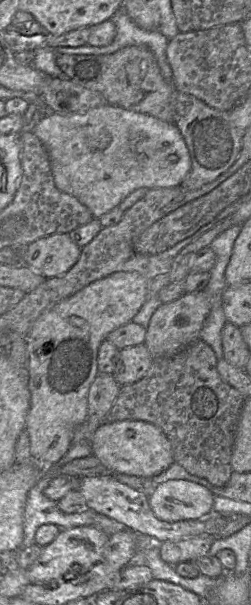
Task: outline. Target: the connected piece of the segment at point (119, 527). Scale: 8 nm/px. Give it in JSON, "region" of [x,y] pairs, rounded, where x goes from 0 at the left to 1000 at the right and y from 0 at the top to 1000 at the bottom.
{"region":[[[171,772],[159,792],[112,813],[92,856],[92,894],[80,907],[139,899],[139,881],[171,866],[219,866],[239,874],[371,869],[430,886],[510,874],[502,868],[394,850],[355,838],[327,846],[251,848],[235,843],[223,828],[175,818],[175,808],[199,793],[199,782],[175,782]]]}

